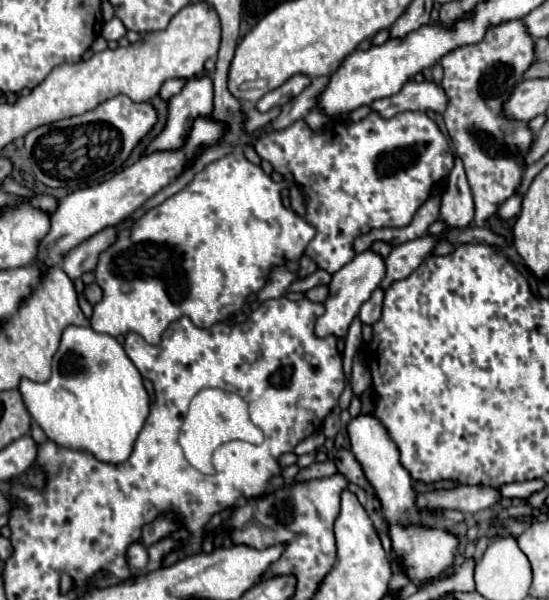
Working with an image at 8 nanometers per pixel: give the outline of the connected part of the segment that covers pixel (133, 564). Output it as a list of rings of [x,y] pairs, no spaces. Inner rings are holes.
[[[132,543],[128,547],[126,557],[128,557],[128,565],[130,565],[132,571],[146,571],[146,567],[148,567],[148,551],[146,551],[146,547],[142,543]]]

